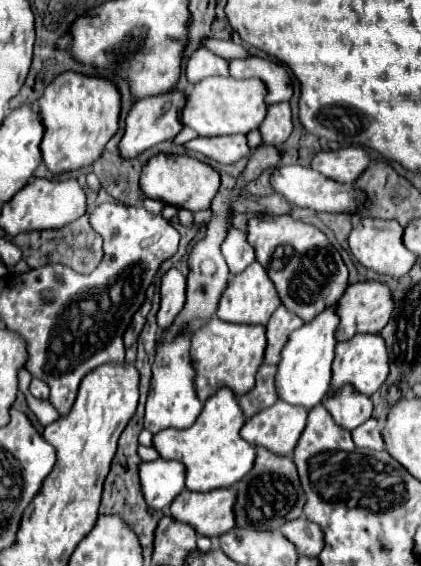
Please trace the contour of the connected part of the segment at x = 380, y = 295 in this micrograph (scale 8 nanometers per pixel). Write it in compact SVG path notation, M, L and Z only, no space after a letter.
M378 280L350 284L338 300L338 316L338 342L354 334L378 334L392 316L392 290Z

